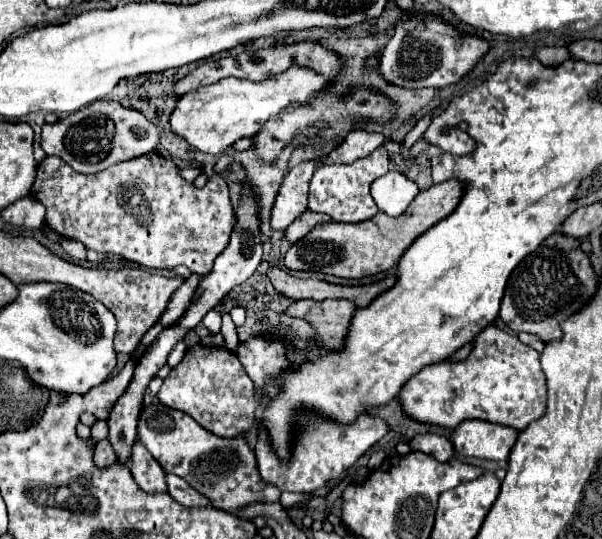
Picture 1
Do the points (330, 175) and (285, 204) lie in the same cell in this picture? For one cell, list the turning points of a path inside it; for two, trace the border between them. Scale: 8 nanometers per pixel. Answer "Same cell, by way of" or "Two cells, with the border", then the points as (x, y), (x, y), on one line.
Two cells, with the border (308, 209), (308, 193), (310, 190), (310, 181), (313, 177), (316, 165), (320, 165), (321, 161)

